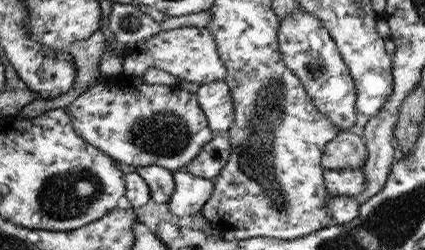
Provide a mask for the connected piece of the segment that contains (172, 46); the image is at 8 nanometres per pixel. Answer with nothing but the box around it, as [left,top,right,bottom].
[122,27,228,84]

